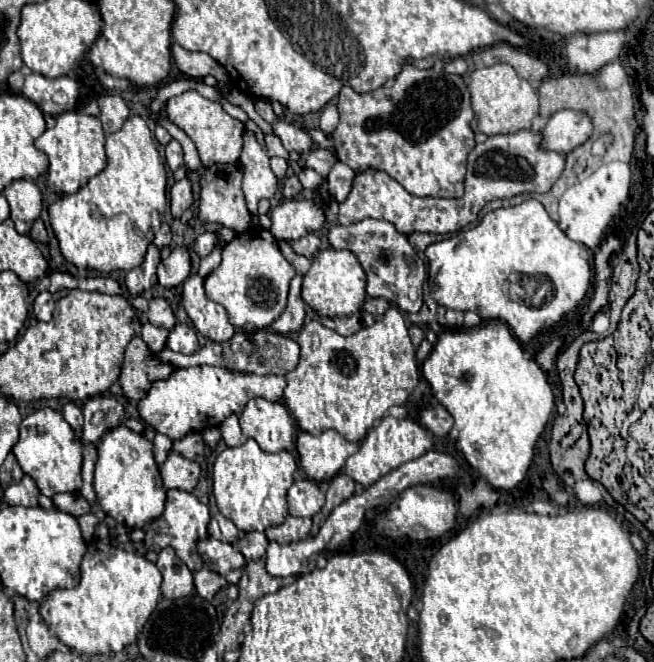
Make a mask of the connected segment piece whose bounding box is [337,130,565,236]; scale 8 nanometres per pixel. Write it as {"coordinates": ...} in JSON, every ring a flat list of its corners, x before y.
{"coordinates":[[519,130,515,134,503,134,503,136,489,136,483,144,477,144,469,158,467,158,467,176,465,176,465,194,461,198,433,198,433,196,413,196,409,194,397,180,393,180,387,172,377,168,367,168,363,172,355,174,353,188,349,196,339,204,339,224,353,224,365,218,379,218,391,222,397,232,409,236,411,232,429,232,429,234,449,234,455,232,469,222,477,220,479,210,497,198,511,198,523,192,549,192,551,186,559,180,563,168,565,168,565,156,557,152,543,152,539,148,539,132,535,130]]}

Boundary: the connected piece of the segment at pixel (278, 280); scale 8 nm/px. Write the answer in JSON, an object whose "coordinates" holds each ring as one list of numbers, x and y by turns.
{"coordinates":[[255,226,237,234,225,248,221,264,205,278,205,294,221,304,235,328,243,332,255,332,273,324,275,318,287,306,289,282,295,276,295,268,283,258,279,242,269,230]]}

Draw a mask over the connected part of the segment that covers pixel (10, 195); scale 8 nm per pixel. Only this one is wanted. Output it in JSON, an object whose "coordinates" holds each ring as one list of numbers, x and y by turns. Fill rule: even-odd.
{"coordinates":[[15,180,5,190,5,198,11,206,11,220,19,234,27,234,33,222,41,214,41,190,33,180]]}

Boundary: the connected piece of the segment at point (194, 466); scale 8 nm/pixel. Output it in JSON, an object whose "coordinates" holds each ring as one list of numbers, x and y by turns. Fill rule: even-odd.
{"coordinates":[[169,452,169,458,165,464,159,466,161,478,163,478,163,488,165,490,183,490,183,492,193,492,193,488,199,482,201,468,197,462,183,458,177,452]]}

